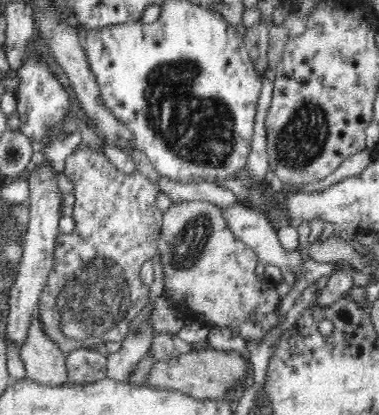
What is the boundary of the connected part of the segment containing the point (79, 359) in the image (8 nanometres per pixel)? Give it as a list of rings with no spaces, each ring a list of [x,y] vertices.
[[[77,349],[67,352],[65,356],[69,384],[91,383],[107,378],[107,357],[100,352],[86,352]]]

